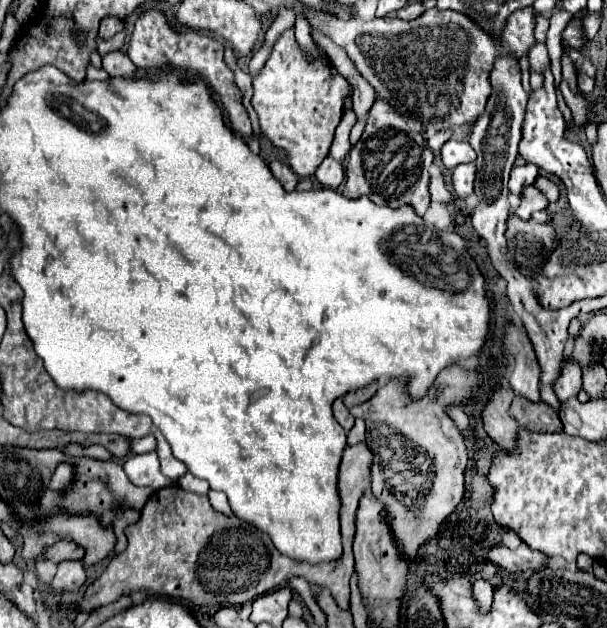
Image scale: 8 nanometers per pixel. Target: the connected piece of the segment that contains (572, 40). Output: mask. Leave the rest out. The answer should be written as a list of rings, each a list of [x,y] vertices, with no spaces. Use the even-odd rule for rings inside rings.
[[[574,16],[574,18],[568,22],[566,30],[562,32],[562,46],[564,46],[564,50],[566,50],[566,48],[572,48],[572,50],[578,50],[578,52],[580,52],[580,50],[584,48],[584,44],[588,42],[582,22],[584,22],[582,16]]]

